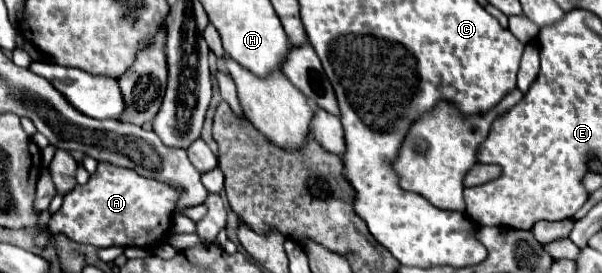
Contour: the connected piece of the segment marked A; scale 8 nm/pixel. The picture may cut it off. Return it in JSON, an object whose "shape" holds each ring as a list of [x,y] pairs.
{"shape":[[[99,162],[89,182],[85,186],[75,186],[63,198],[61,210],[49,220],[49,230],[51,234],[63,232],[67,238],[79,244],[91,244],[97,248],[155,248],[165,242],[165,234],[171,230],[171,218],[177,200],[179,192],[171,186],[151,178],[141,178],[129,168]]]}

